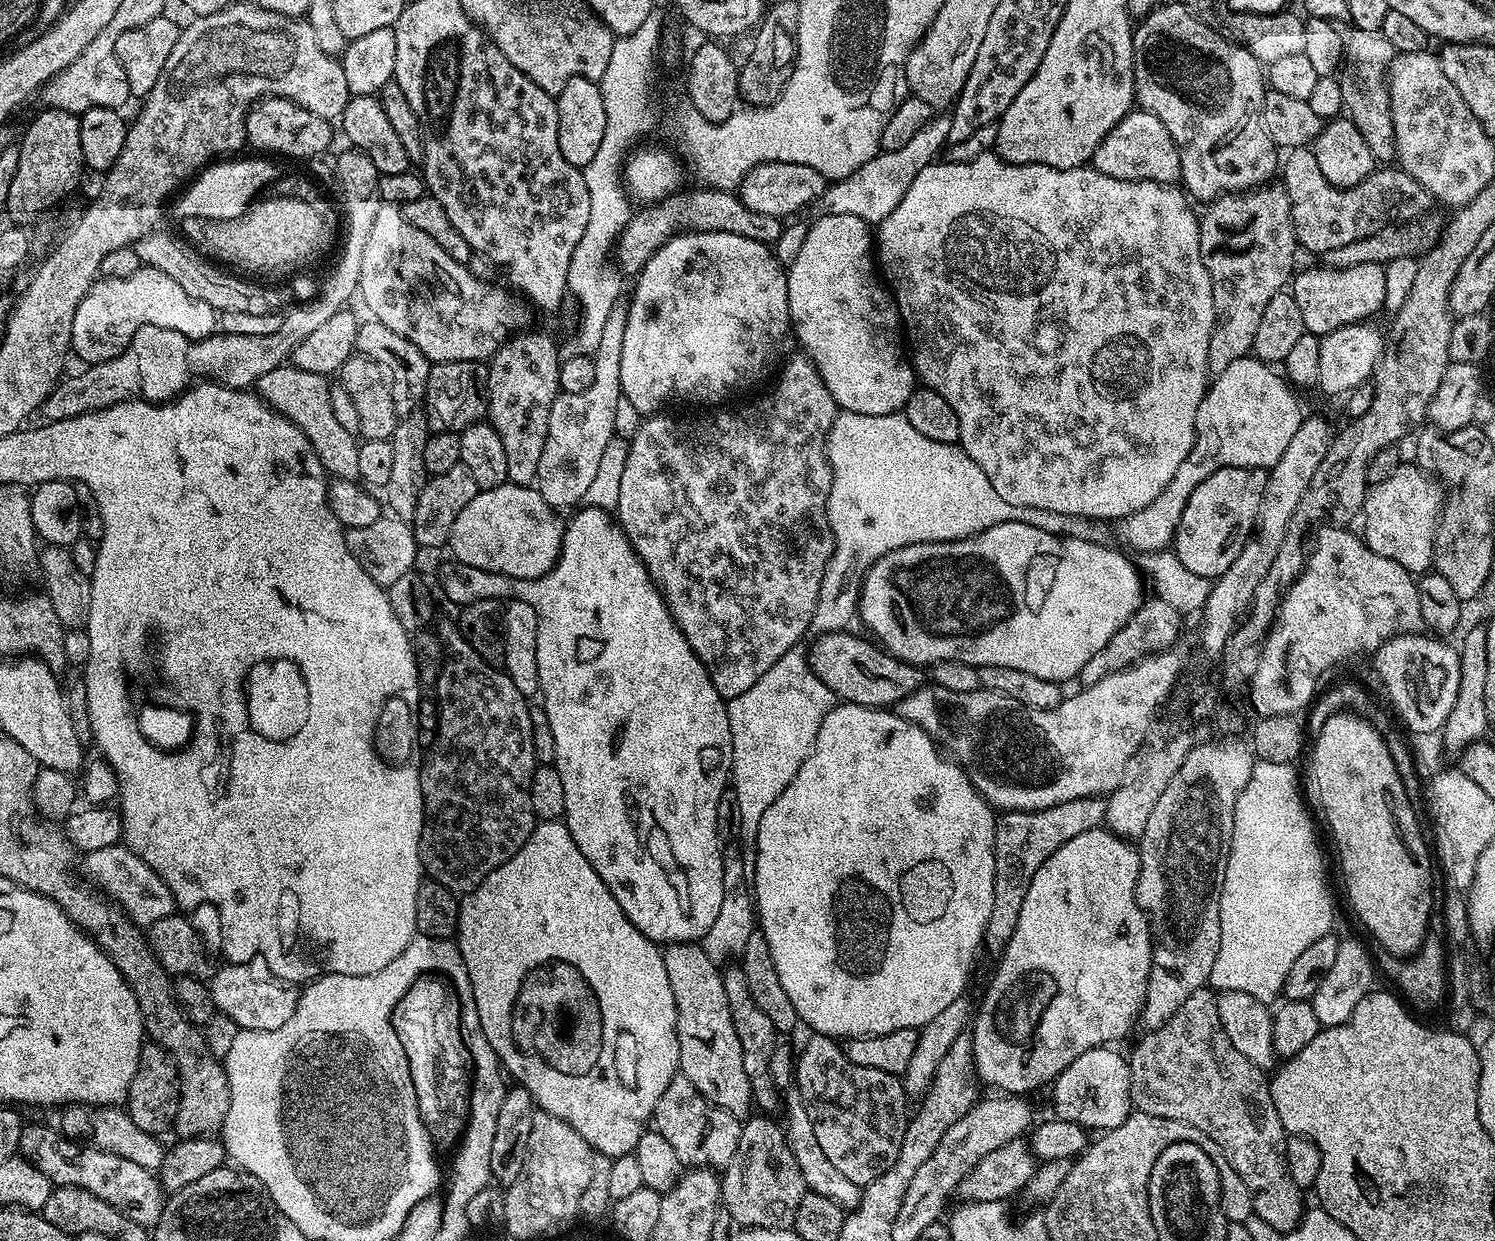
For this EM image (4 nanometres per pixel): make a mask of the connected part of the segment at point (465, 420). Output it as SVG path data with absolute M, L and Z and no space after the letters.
M455 360L454 362L433 363L424 399L422 411L428 417L428 426L432 432L464 431L472 424L485 419L488 410L488 370L479 360Z

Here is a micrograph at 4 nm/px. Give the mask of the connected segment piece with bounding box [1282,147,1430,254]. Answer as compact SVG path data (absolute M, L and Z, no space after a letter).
M1311 147L1289 148L1282 160L1282 187L1290 198L1290 218L1294 226L1296 243L1301 249L1308 252L1323 254L1338 246L1347 246L1350 242L1358 242L1362 238L1370 238L1372 234L1378 234L1388 226L1407 224L1413 218L1420 218L1430 205L1430 197L1427 190L1422 187L1410 174L1406 174L1399 167L1384 166L1371 174L1358 186L1339 188L1330 182L1326 182L1322 170L1318 170L1318 162L1314 158Z

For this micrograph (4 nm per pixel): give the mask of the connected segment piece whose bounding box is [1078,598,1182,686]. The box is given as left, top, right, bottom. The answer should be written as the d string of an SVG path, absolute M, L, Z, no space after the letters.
M1158 598L1145 599L1135 614L1122 626L1122 630L1118 630L1118 634L1114 634L1114 638L1110 638L1110 642L1106 642L1106 646L1102 646L1102 650L1098 650L1098 654L1094 654L1094 658L1090 658L1086 666L1082 666L1079 683L1084 686L1093 684L1118 670L1128 668L1144 656L1171 649L1175 645L1172 643L1180 636L1180 620L1182 614L1177 608L1170 606L1170 602L1162 602Z

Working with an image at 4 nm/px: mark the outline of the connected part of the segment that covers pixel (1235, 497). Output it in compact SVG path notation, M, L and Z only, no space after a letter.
M1223 468L1194 486L1176 527L1174 551L1178 562L1193 574L1209 578L1225 572L1252 535L1267 481L1268 472L1262 468Z

